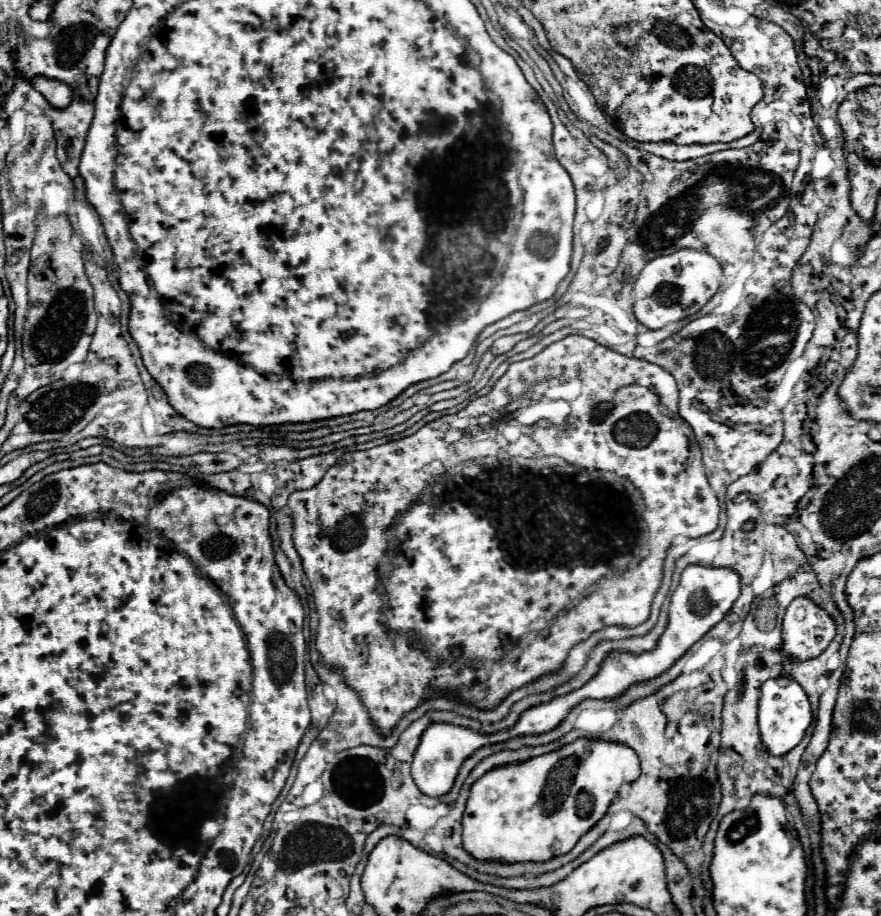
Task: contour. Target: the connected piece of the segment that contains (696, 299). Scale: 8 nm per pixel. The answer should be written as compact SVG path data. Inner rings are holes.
M682 248L674 254L660 256L650 260L646 268L640 272L638 280L634 282L634 314L640 324L646 328L658 330L670 322L678 322L686 316L696 314L720 288L722 282L722 268L720 262L702 250Z

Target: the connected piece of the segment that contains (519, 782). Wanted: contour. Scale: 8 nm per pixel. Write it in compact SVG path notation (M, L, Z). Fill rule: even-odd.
M576 738L554 752L534 756L518 764L496 766L470 786L470 796L462 818L464 848L478 860L494 858L500 862L546 862L554 856L566 854L574 848L578 838L606 814L620 786L624 782L634 782L638 776L640 760L634 748L612 740L590 738Z

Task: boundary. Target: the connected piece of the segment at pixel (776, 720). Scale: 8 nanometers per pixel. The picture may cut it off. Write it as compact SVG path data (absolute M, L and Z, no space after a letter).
M774 678L774 680L764 682L762 698L760 698L760 706L758 706L758 724L761 740L770 754L781 756L797 746L812 721L810 700L808 700L804 688L796 680Z

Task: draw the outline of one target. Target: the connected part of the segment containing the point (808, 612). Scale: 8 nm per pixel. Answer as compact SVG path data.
M806 596L792 600L782 628L784 652L796 660L808 660L822 654L836 636L832 616Z

